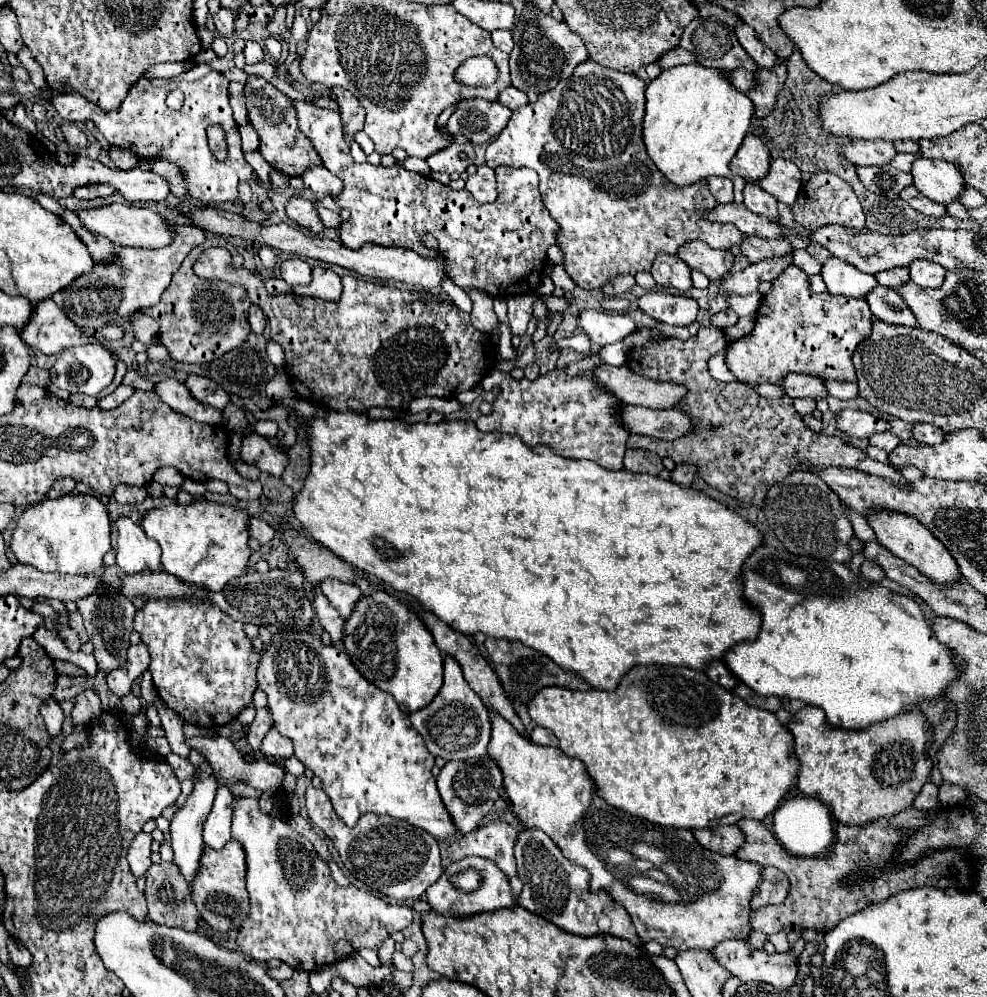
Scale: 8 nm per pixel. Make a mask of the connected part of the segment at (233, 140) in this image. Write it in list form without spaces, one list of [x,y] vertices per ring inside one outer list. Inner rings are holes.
[[[217,70],[205,72],[195,82],[185,82],[177,78],[139,78],[133,88],[129,88],[127,98],[121,102],[119,108],[105,112],[97,104],[89,102],[85,96],[77,92],[53,92],[51,90],[51,104],[59,112],[59,116],[67,122],[85,122],[93,120],[97,130],[107,138],[109,148],[127,150],[137,154],[137,146],[159,146],[157,158],[165,158],[181,168],[187,194],[203,204],[219,204],[227,200],[239,198],[239,184],[251,180],[253,168],[245,162],[241,147],[241,137],[238,131],[231,106],[229,106],[229,80],[219,74]],[[179,88],[185,94],[185,102],[181,110],[171,110],[165,104],[167,94]],[[209,124],[221,124],[226,128],[229,137],[229,158],[225,162],[217,162],[217,158],[209,152],[205,128]]]

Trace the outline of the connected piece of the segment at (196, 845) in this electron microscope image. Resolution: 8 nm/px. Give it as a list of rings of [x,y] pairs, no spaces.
[[[191,750],[189,760],[195,764],[195,768],[201,768],[203,774],[195,780],[195,788],[189,794],[185,806],[171,820],[171,848],[173,848],[173,854],[175,854],[173,862],[177,864],[181,876],[185,878],[185,882],[191,886],[197,872],[199,872],[199,868],[201,868],[201,854],[203,854],[203,846],[205,846],[205,842],[201,838],[201,830],[203,830],[203,822],[207,820],[209,808],[213,806],[213,798],[215,798],[215,792],[217,792],[217,782],[211,776],[209,766],[203,762],[203,758],[201,758],[201,754],[197,750]]]

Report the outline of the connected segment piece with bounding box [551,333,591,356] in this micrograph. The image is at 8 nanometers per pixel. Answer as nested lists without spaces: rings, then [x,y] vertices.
[[[583,333],[573,335],[569,338],[555,340],[555,342],[551,344],[553,350],[559,350],[559,348],[565,348],[567,346],[586,356],[591,354],[589,339]]]

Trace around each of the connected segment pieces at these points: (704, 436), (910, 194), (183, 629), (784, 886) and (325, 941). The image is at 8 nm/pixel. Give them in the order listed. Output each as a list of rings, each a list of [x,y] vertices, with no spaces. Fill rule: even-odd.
[[[701,328],[699,336],[681,342],[681,346],[673,338],[655,338],[645,346],[629,350],[627,366],[635,374],[657,382],[687,386],[687,394],[681,398],[675,410],[681,410],[689,416],[693,430],[687,436],[675,440],[629,436],[627,448],[643,448],[655,452],[659,458],[669,456],[675,464],[695,464],[699,466],[699,476],[709,486],[755,506],[765,504],[771,486],[805,466],[845,466],[891,478],[895,484],[903,480],[903,476],[893,466],[869,458],[861,448],[855,448],[841,438],[817,434],[807,428],[801,420],[801,414],[793,408],[793,400],[789,400],[789,396],[769,402],[749,384],[717,382],[707,370],[707,360],[717,352],[725,352],[727,346],[729,340],[725,338],[723,330]]]
[[[909,186],[909,188],[901,190],[899,196],[901,196],[913,210],[917,210],[917,212],[921,212],[921,214],[925,214],[925,216],[941,218],[941,216],[947,214],[947,210],[945,210],[943,204],[937,204],[937,202],[929,200],[927,196],[921,196],[921,192],[917,192],[915,186]]]
[[[195,598],[147,600],[143,608],[137,610],[135,630],[141,634],[141,640],[149,648],[149,672],[153,674],[153,684],[159,698],[185,722],[201,728],[221,728],[233,722],[243,708],[253,706],[253,694],[257,690],[257,664],[265,652],[257,652],[247,638],[243,624],[231,620],[217,606]]]
[[[766,867],[763,870],[763,882],[757,896],[751,899],[751,909],[756,910],[768,904],[781,904],[789,893],[788,878],[775,867]]]
[[[255,798],[233,802],[231,834],[247,856],[245,880],[251,898],[251,912],[237,934],[237,944],[255,962],[277,958],[295,970],[315,972],[363,948],[379,950],[391,934],[411,924],[409,906],[385,902],[355,886],[339,886],[313,844],[287,822],[263,814]]]

